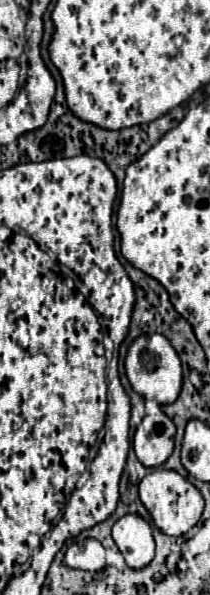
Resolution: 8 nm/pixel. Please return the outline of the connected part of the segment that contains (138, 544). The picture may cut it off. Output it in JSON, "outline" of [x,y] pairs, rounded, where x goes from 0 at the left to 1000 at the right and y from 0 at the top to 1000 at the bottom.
{"outline":[[[605,862],[538,882],[538,909],[633,956],[690,953],[738,936],[729,889],[700,872],[652,862]]]}

